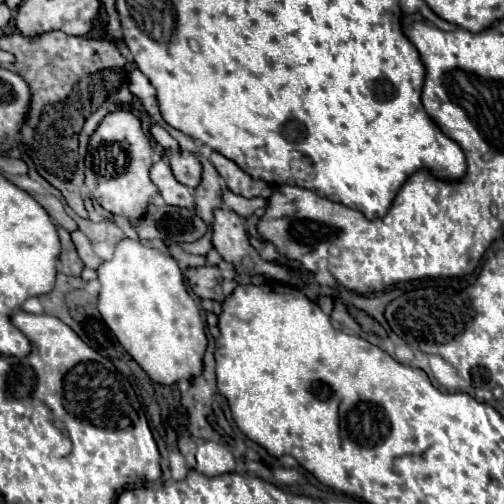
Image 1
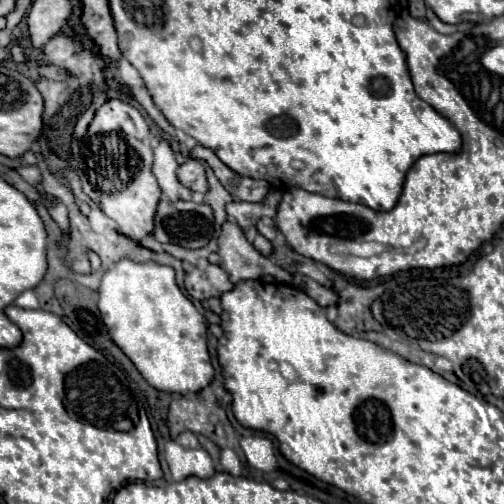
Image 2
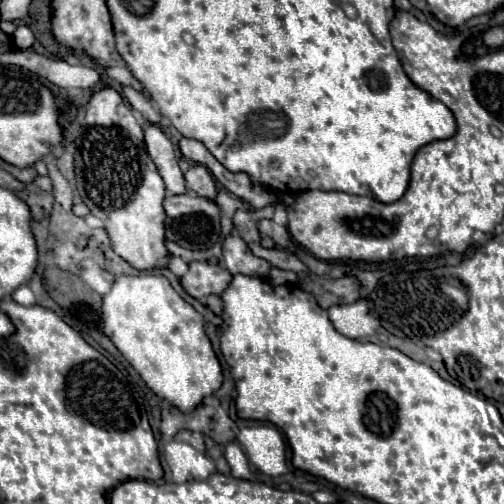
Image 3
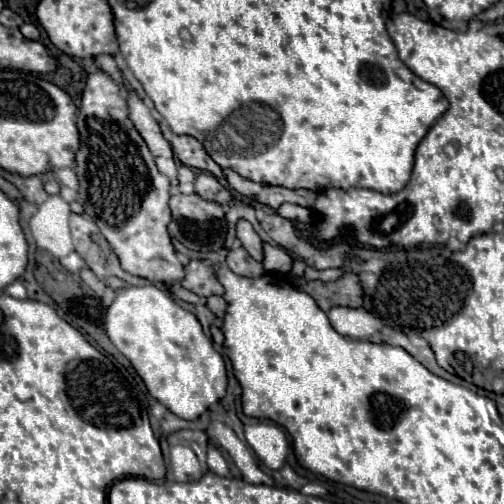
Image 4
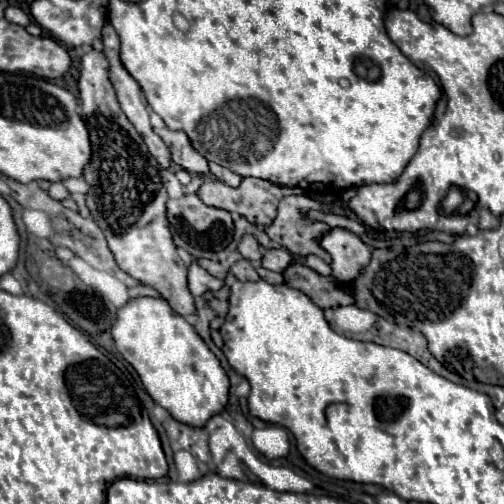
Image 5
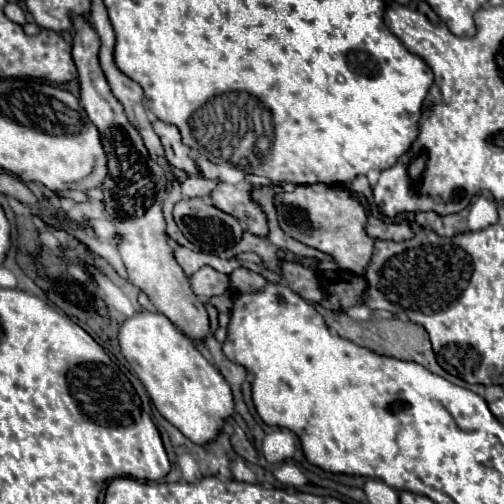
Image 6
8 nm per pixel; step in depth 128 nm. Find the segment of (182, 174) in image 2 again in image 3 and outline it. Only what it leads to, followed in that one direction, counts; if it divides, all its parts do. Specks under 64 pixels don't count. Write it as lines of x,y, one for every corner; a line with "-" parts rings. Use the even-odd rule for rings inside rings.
202,164
190,166
184,172
184,180
186,180
186,188
194,190
198,196
204,196
208,200
216,198
216,182
206,166
202,166

